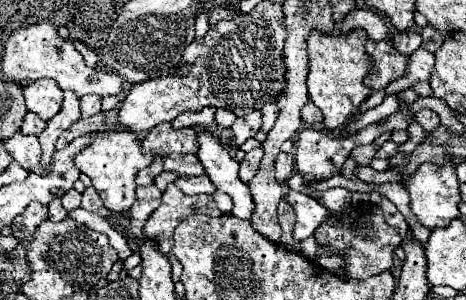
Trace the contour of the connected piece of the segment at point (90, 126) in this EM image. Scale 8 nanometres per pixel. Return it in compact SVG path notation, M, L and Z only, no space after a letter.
M103 112L91 116L91 118L81 118L79 122L71 124L71 128L67 132L63 132L55 144L55 148L65 148L69 142L73 142L77 136L85 136L85 134L93 134L93 132L101 132L107 124L107 116Z

